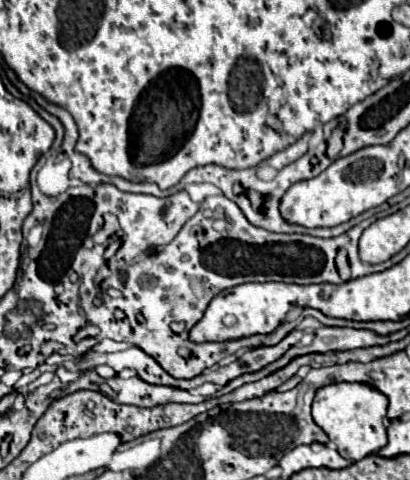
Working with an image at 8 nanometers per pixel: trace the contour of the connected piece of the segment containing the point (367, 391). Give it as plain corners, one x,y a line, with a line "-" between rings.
329,384
317,390
313,400
313,420
319,428
325,430
331,442
337,444
337,450
347,460
361,460
365,456
377,454
385,442
387,432
383,426
383,418
387,412
387,398
371,388
369,384

